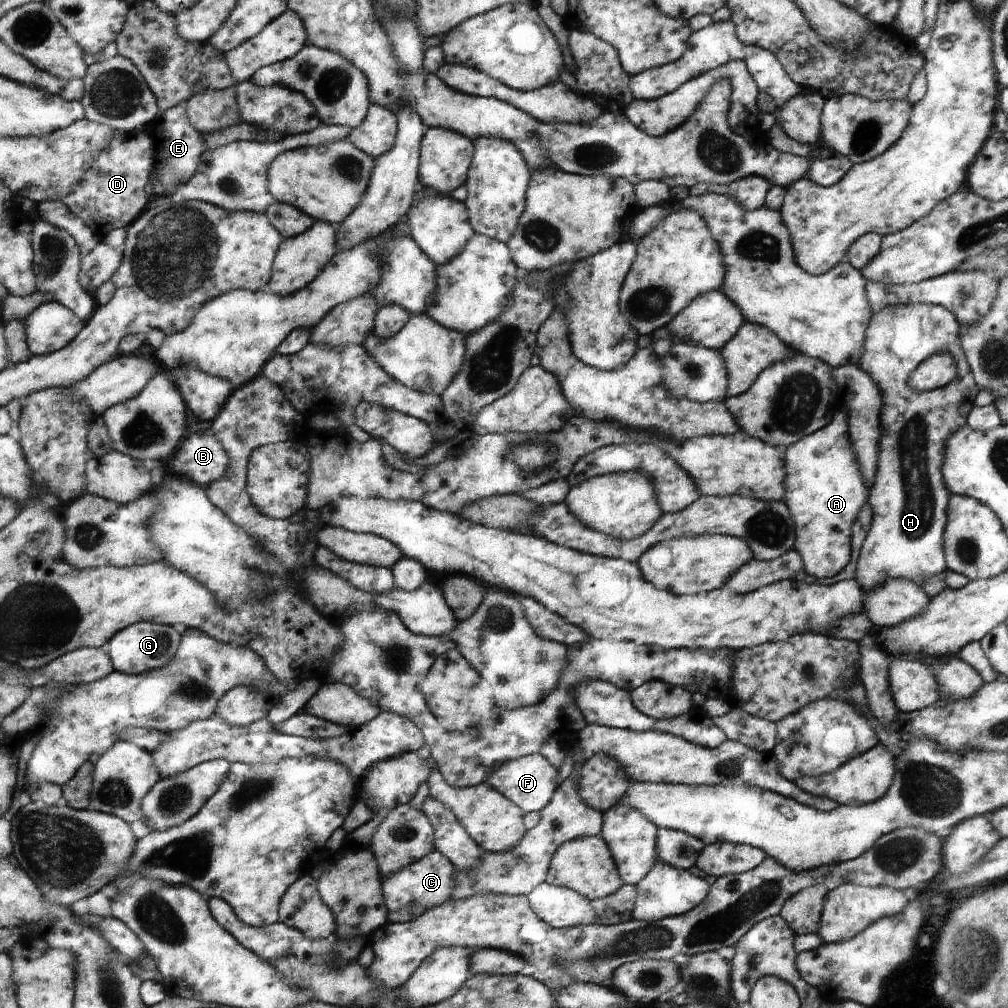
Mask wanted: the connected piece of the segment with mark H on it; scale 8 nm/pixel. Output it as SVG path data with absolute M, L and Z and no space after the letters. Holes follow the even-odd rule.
M910 303L886 306L872 315L865 332L864 352L859 367L871 375L872 380L883 389L887 407L883 410L883 438L880 440L879 464L876 468L874 483L870 486L868 503L872 512L872 526L862 543L856 567L856 580L866 595L872 588L884 584L892 578L910 580L920 585L930 576L938 576L946 571L946 550L944 549L944 527L947 526L948 502L951 492L944 482L944 452L947 451L948 438L967 424L968 413L975 405L979 395L979 385L972 376L960 346L960 323L953 312L933 304ZM948 352L957 358L956 378L944 388L918 392L908 386L912 372L928 356Z

